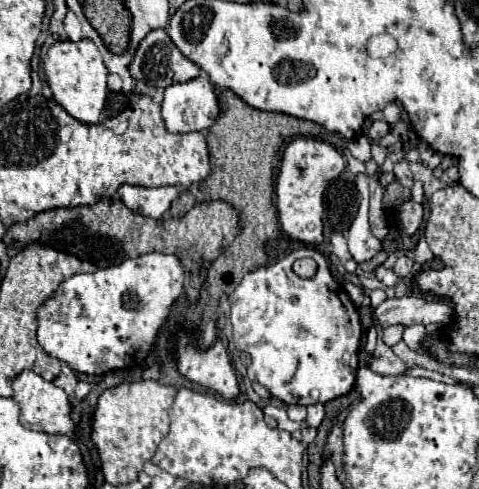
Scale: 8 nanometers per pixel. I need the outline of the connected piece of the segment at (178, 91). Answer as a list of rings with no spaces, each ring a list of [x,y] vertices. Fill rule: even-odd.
[[[206,73],[164,91],[162,119],[170,133],[206,131],[218,117],[218,99]]]

